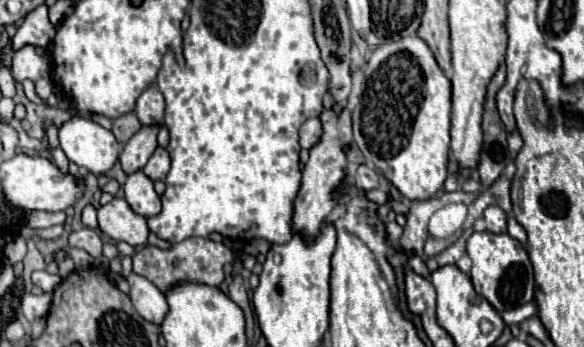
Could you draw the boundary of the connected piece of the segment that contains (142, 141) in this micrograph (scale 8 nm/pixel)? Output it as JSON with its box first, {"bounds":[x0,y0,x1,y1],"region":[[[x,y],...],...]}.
{"bounds":[120,126,160,174],"region":[[[160,126],[140,128],[140,132],[136,132],[126,142],[126,146],[124,146],[122,154],[120,154],[120,164],[122,164],[122,170],[126,174],[134,174],[134,172],[138,172],[138,170],[142,170],[146,166],[148,158],[158,148],[158,144],[156,144],[158,130],[160,130]]]}

